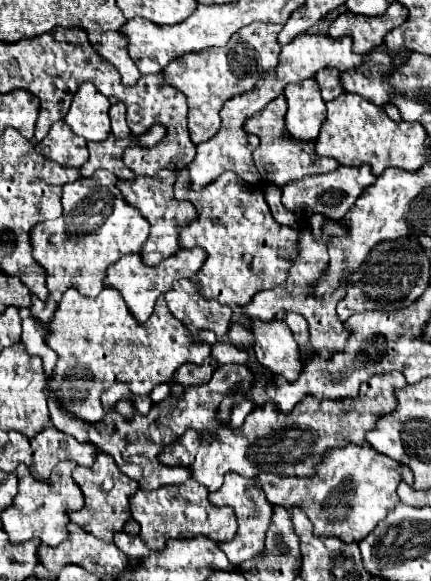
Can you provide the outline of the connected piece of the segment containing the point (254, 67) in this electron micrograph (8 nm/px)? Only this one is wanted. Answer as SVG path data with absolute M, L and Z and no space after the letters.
M256 23L256 47L252 45L252 39L242 39L236 41L232 39L232 47L228 51L224 49L204 49L204 51L198 51L198 53L186 53L178 59L174 59L164 71L162 71L162 77L164 77L164 83L182 91L188 99L188 125L190 125L190 133L192 133L192 141L198 145L202 141L208 141L210 137L214 137L218 133L218 127L220 127L220 109L222 105L234 97L234 95L240 95L240 93L248 93L254 89L256 81L270 69L274 69L276 65L276 59L278 59L278 53L280 53L280 43L278 43L278 33L282 31L282 25L262 25L262 23Z

